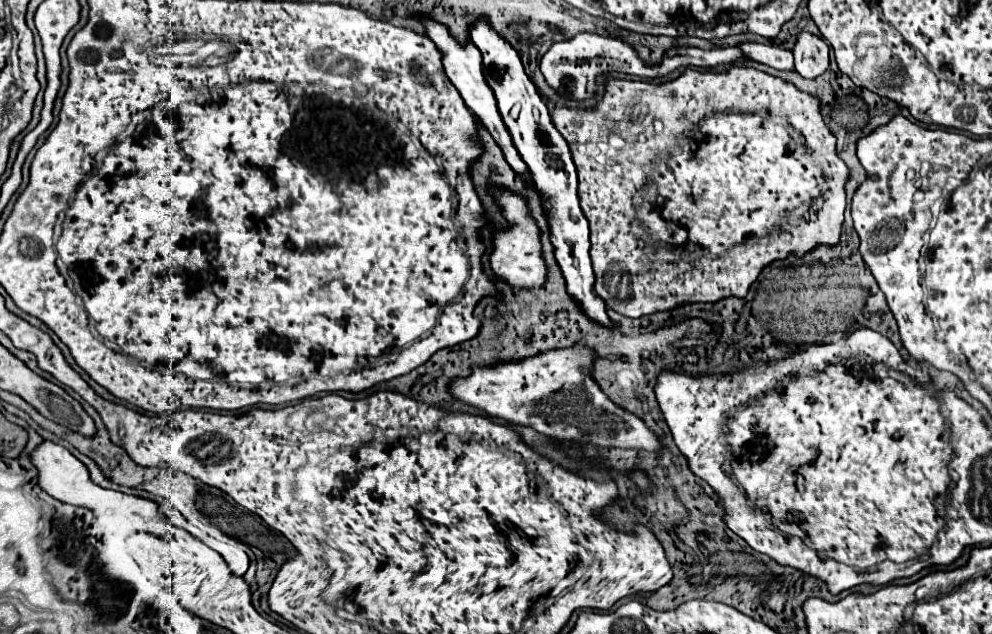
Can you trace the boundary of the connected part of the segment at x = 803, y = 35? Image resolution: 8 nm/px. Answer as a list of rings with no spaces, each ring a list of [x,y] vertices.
[[[799,32],[792,53],[794,69],[803,78],[817,78],[829,68],[829,46],[811,32]]]

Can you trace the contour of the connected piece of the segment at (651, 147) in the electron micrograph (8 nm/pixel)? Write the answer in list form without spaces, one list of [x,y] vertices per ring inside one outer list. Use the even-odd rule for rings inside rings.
[[[731,66],[727,72],[699,72],[699,70],[687,68],[679,78],[663,82],[663,84],[651,84],[645,80],[607,78],[603,98],[595,106],[569,108],[569,106],[557,104],[551,112],[551,118],[553,118],[555,128],[567,140],[573,162],[577,166],[577,174],[579,174],[577,194],[579,194],[581,210],[585,218],[589,220],[589,230],[591,230],[591,260],[593,260],[593,270],[597,278],[595,292],[605,300],[607,308],[623,316],[641,318],[647,314],[673,310],[673,308],[679,308],[683,304],[693,304],[693,302],[719,302],[729,296],[745,298],[751,284],[759,278],[761,270],[769,266],[771,262],[785,260],[789,256],[803,258],[807,252],[813,252],[817,246],[837,246],[841,240],[841,224],[843,224],[843,210],[845,210],[845,184],[849,180],[849,168],[837,156],[837,140],[821,116],[821,100],[817,96],[797,90],[791,82],[773,78],[765,72],[759,72],[755,68],[745,68],[745,66]],[[633,220],[639,220],[643,228],[647,230],[651,238],[651,242],[647,242],[649,246],[681,248],[685,244],[693,244],[703,250],[703,256],[699,256],[697,260],[689,264],[683,260],[673,262],[673,266],[677,264],[677,270],[669,270],[669,264],[659,254],[655,256],[619,254],[619,242],[627,238],[627,230],[631,230]]]

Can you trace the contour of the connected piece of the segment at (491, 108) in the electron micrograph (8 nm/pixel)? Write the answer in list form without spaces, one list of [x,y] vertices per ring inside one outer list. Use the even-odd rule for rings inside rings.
[[[419,16],[419,18],[421,18],[423,24],[427,26],[427,36],[429,36],[429,38],[439,46],[439,50],[443,52],[445,74],[447,74],[447,78],[453,82],[453,86],[459,90],[465,106],[477,116],[479,122],[483,122],[483,128],[491,134],[491,138],[495,140],[495,144],[501,146],[507,164],[509,164],[513,170],[517,170],[517,174],[519,174],[521,178],[531,178],[531,174],[527,172],[527,164],[519,158],[519,152],[515,150],[515,146],[513,146],[513,142],[511,142],[511,134],[507,134],[507,128],[503,126],[501,114],[499,114],[499,110],[497,110],[497,106],[495,106],[493,92],[491,92],[491,88],[487,86],[487,82],[485,82],[485,78],[483,78],[481,52],[479,52],[479,50],[475,48],[475,44],[471,44],[471,42],[469,42],[467,46],[461,46],[461,44],[449,34],[449,30],[447,30],[443,24],[433,22],[429,16]]]

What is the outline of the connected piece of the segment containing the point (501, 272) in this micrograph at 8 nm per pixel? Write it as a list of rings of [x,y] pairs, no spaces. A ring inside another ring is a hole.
[[[491,186],[491,192],[495,194],[499,206],[503,208],[505,218],[513,224],[511,230],[507,232],[499,232],[495,236],[495,248],[493,248],[493,256],[489,260],[493,272],[503,278],[505,282],[509,282],[513,288],[539,288],[545,282],[545,262],[541,258],[541,242],[539,242],[539,228],[535,224],[535,220],[529,216],[529,208],[525,198],[513,194],[513,192],[505,192],[501,188]],[[497,190],[497,192],[493,192]]]

